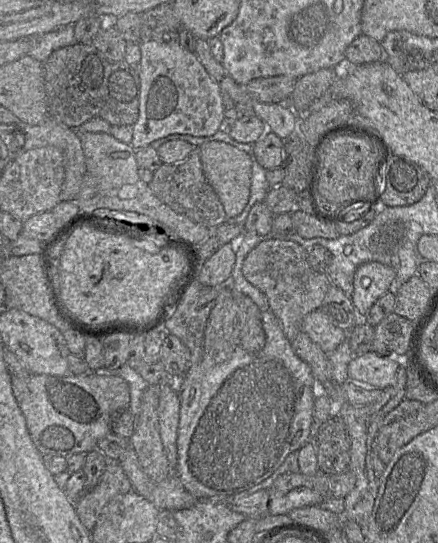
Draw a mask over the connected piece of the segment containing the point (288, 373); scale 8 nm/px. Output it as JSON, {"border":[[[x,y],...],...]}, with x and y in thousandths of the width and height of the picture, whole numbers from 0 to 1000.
{"border":[[[619,571],[598,573],[607,619],[600,643],[573,652],[543,639],[514,667],[493,667],[470,650],[409,702],[411,773],[406,847],[397,871],[422,901],[450,919],[527,913],[594,891],[644,856],[653,842],[683,831],[708,810],[724,703],[710,676],[669,645],[632,584]]]}

